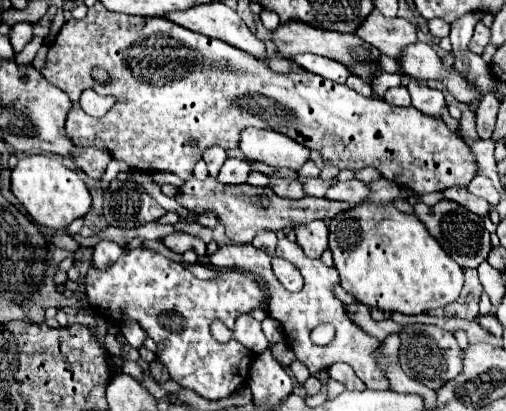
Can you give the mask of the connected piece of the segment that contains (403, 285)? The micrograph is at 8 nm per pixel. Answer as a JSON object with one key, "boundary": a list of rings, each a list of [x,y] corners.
{"boundary":[[[362,202],[328,220],[328,226],[330,250],[334,254],[334,266],[340,274],[340,286],[358,302],[384,312],[422,314],[434,308],[442,308],[460,296],[464,270],[442,250],[442,246],[428,234],[424,224],[414,214],[402,214],[394,206]]]}

